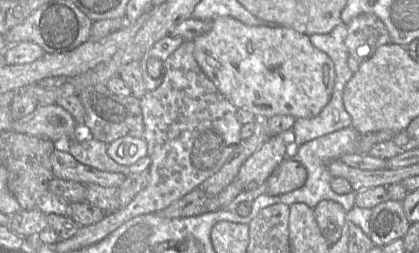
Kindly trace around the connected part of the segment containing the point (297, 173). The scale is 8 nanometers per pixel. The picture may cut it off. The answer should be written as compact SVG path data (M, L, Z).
M285 159L266 181L266 194L276 196L299 189L306 177L306 169L300 162Z

